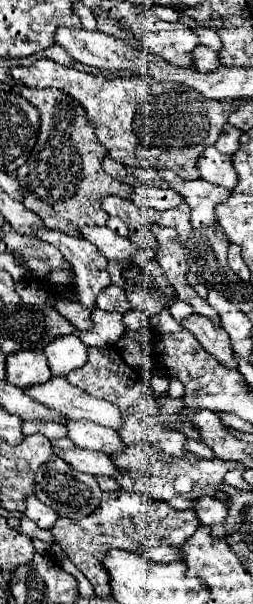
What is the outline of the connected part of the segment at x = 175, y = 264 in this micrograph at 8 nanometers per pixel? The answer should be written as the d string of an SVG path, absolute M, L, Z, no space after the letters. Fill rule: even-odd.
M153 225L151 227L159 249L155 251L155 259L161 265L161 269L165 271L165 277L169 279L169 285L173 285L173 289L177 291L177 297L181 301L185 301L187 305L193 307L195 313L205 315L213 321L213 325L219 325L219 315L213 307L207 305L205 299L201 299L195 289L185 281L185 273L187 273L187 261L185 261L185 249L177 239L177 233L174 229L167 227L159 227Z

